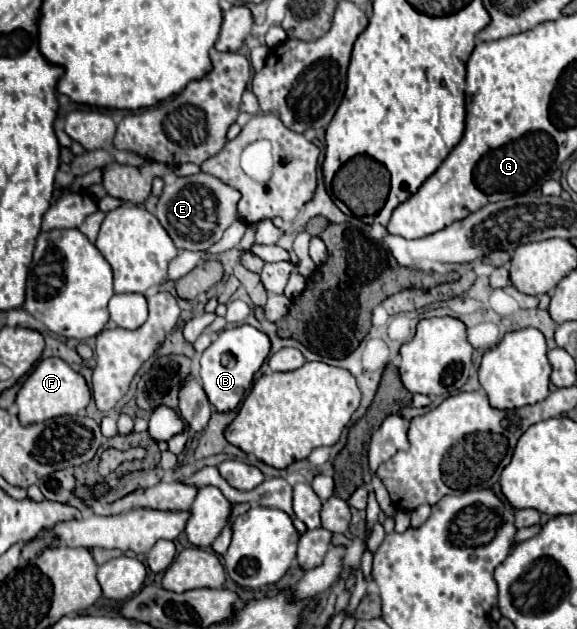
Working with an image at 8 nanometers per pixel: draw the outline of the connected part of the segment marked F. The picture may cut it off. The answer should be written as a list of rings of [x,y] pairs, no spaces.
[[[44,358],[38,362],[38,366],[30,372],[30,376],[24,380],[16,394],[16,406],[18,406],[18,420],[20,424],[36,424],[44,422],[48,418],[56,416],[68,416],[78,414],[84,410],[90,402],[90,390],[86,380],[72,370],[64,360],[60,358]]]

